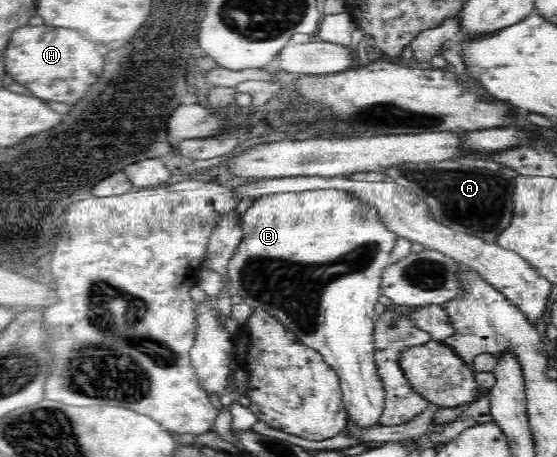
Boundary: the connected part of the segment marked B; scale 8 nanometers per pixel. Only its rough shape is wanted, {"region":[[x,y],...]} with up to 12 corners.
{"region":[[343,190],[258,198],[228,276],[379,424],[398,235]]}

